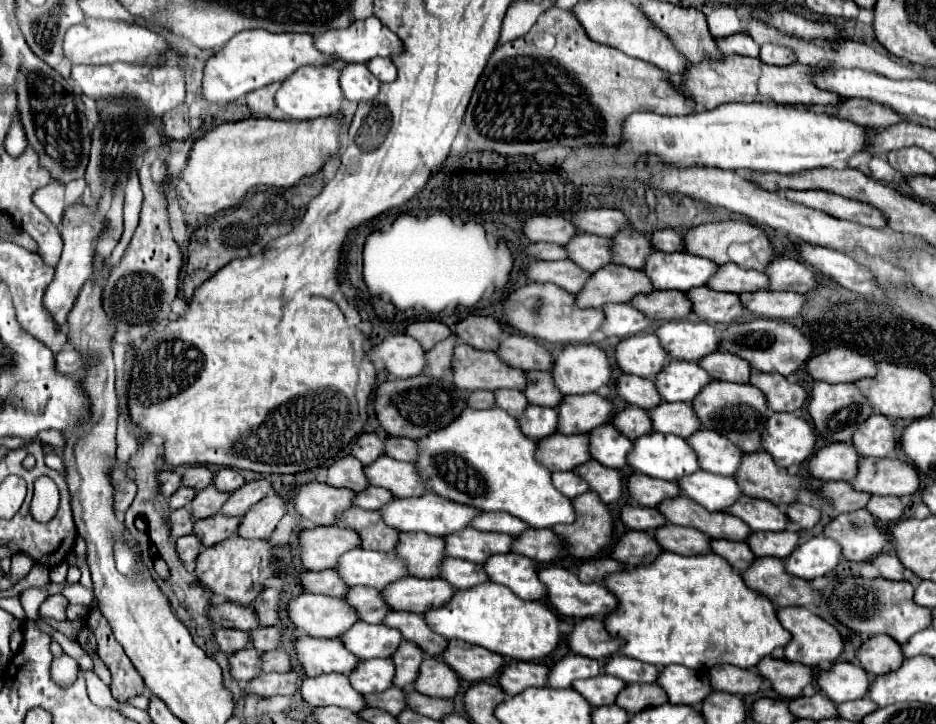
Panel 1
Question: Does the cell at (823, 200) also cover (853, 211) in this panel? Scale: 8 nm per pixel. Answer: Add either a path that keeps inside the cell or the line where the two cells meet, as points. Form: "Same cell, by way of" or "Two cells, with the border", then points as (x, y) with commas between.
Same cell, by way of (838, 206)

